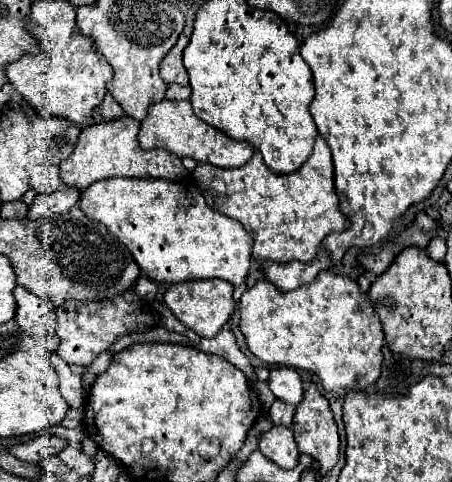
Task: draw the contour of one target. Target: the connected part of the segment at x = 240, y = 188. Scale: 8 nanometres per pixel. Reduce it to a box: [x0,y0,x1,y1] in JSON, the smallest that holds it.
[191,136,349,264]

